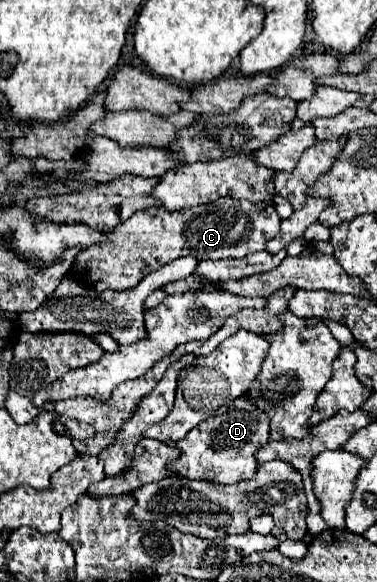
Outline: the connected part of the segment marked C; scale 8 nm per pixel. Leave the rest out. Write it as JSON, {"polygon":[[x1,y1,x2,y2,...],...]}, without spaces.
{"polygon":[[219,199,209,205,165,213,165,209,143,209,117,225,105,241,93,243,75,257,75,275,81,283,97,291,125,291,135,287,149,271,157,271,169,261,197,253,203,259,241,259,261,251,265,241,279,229,279,215,273,205,253,205,249,201]]}

